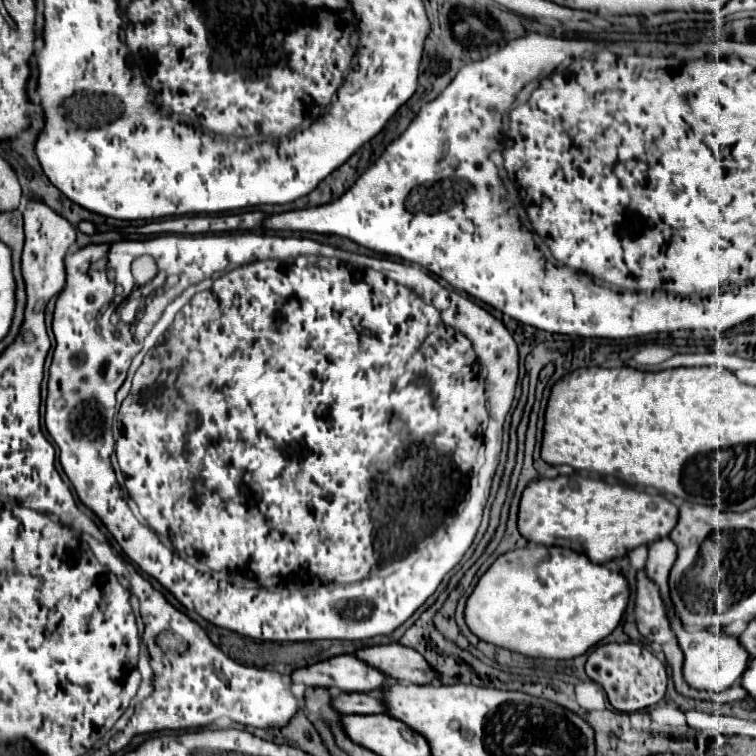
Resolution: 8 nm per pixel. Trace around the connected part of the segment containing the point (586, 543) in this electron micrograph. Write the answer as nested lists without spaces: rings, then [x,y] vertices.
[[[578,473],[572,476],[540,478],[530,482],[520,498],[518,508],[518,532],[528,540],[544,546],[566,546],[584,554],[594,564],[606,564],[614,558],[624,558],[636,546],[648,546],[670,534],[678,522],[678,508],[660,494],[636,492],[618,484],[606,484],[602,478],[594,479]]]

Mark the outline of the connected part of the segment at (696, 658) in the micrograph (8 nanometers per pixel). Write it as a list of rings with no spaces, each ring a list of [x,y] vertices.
[[[672,622],[672,628],[678,646],[682,648],[684,654],[682,676],[686,678],[686,684],[690,684],[690,688],[708,690],[708,692],[726,692],[726,688],[734,686],[740,680],[742,672],[748,666],[748,654],[736,638],[728,634],[712,634],[702,630],[686,632],[680,622]]]

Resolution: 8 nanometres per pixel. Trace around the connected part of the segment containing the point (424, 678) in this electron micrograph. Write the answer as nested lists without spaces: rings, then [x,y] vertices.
[[[384,644],[356,650],[358,660],[366,660],[372,668],[386,672],[386,676],[398,682],[410,684],[434,684],[438,682],[438,674],[430,668],[430,664],[412,648],[400,644]]]

